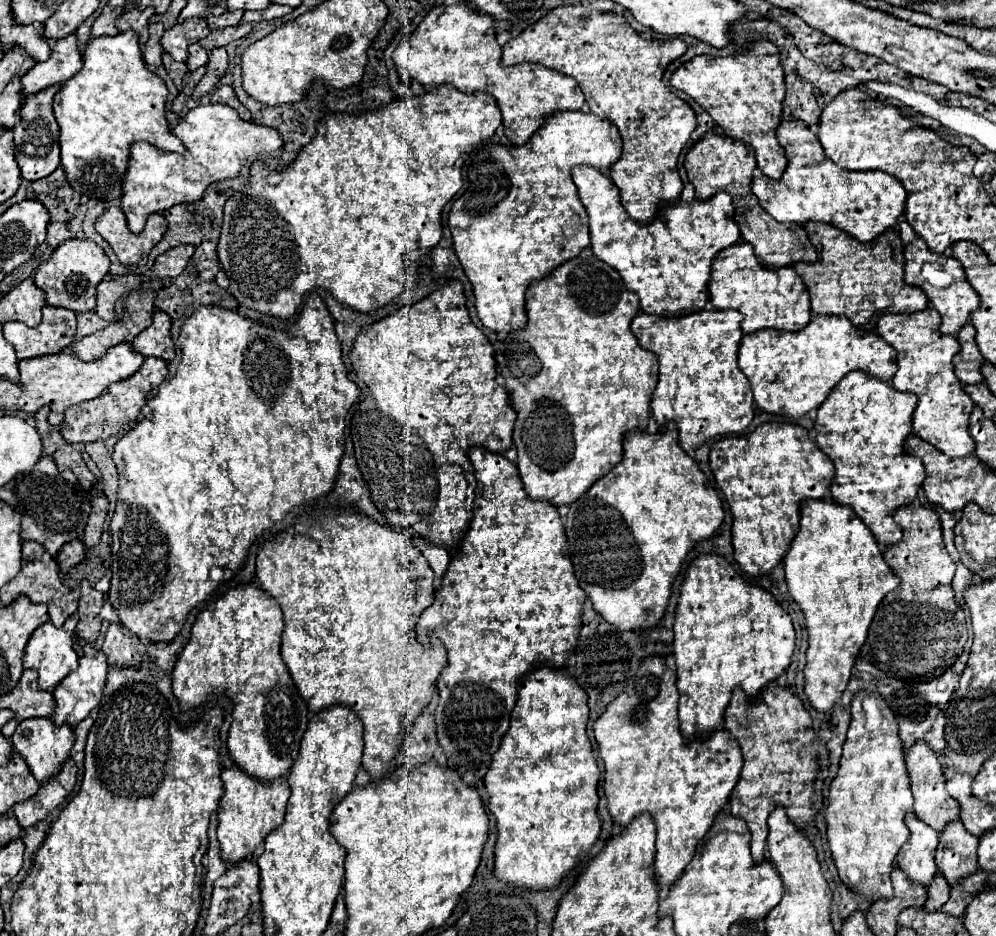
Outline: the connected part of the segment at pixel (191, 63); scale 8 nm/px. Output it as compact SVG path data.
M192 44L188 50L188 58L186 58L188 70L196 70L196 68L204 66L206 62L208 62L208 52L204 48L200 48L200 44Z

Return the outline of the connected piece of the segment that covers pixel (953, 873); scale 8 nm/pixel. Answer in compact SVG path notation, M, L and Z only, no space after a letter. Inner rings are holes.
M960 820L944 828L936 850L936 864L944 872L944 878L948 880L950 886L954 886L956 880L970 876L978 870L976 848L978 848L978 838L972 836L960 824Z

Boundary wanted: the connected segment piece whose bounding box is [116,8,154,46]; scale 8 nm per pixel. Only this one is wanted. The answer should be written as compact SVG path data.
M132 8L128 12L124 12L118 20L116 20L116 28L120 32L124 30L136 30L138 32L138 38L140 38L140 44L144 46L146 40L148 40L148 18L154 14L152 8L146 8L146 10L138 10L138 8Z

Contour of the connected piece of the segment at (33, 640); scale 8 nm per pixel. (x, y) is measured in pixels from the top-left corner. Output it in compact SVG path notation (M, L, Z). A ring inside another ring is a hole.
M74 614L60 628L56 628L52 622L46 622L32 632L32 636L30 636L30 640L24 648L22 664L24 664L24 668L32 668L32 670L38 672L40 690L46 690L46 692L54 690L54 686L78 666L78 656L72 648L72 634L74 634L76 624L78 624L78 616Z

